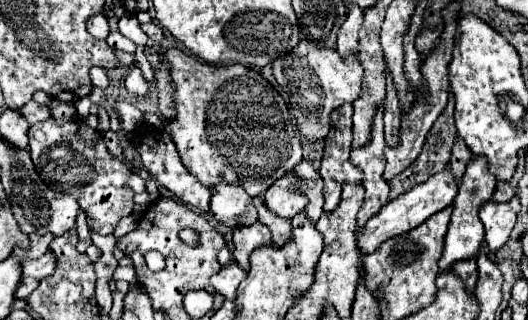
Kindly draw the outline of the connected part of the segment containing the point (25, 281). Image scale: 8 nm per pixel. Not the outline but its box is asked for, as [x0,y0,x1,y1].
[16,252,56,300]

